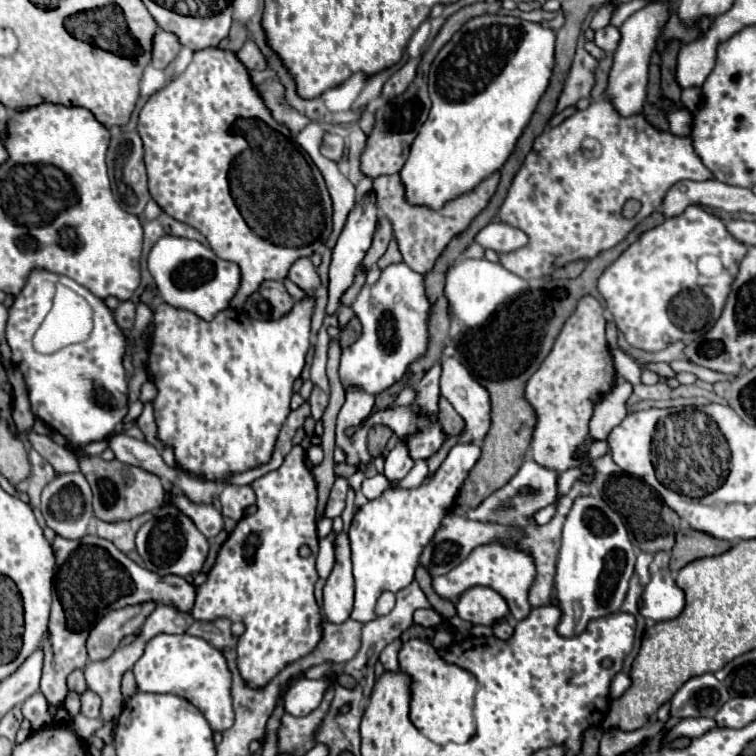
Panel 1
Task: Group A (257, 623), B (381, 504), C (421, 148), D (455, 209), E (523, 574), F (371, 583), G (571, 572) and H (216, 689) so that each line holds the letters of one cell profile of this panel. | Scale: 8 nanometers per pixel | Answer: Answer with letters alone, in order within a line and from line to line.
A
B F
C
D
E
G
H

